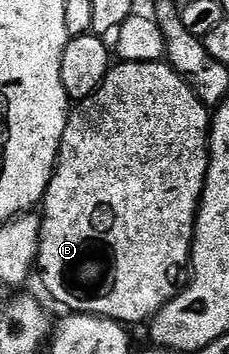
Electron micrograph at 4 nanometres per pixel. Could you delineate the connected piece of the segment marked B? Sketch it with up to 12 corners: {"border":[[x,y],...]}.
{"border":[[160,61],[70,109],[37,272],[75,314],[177,294],[212,113]]}

